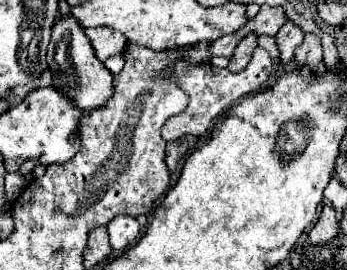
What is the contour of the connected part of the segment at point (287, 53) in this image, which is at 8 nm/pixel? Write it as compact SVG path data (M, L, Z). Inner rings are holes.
M286 21L284 27L278 31L278 35L274 37L276 47L280 51L280 63L290 63L292 61L294 49L302 43L302 39L304 39L304 31L298 25Z

